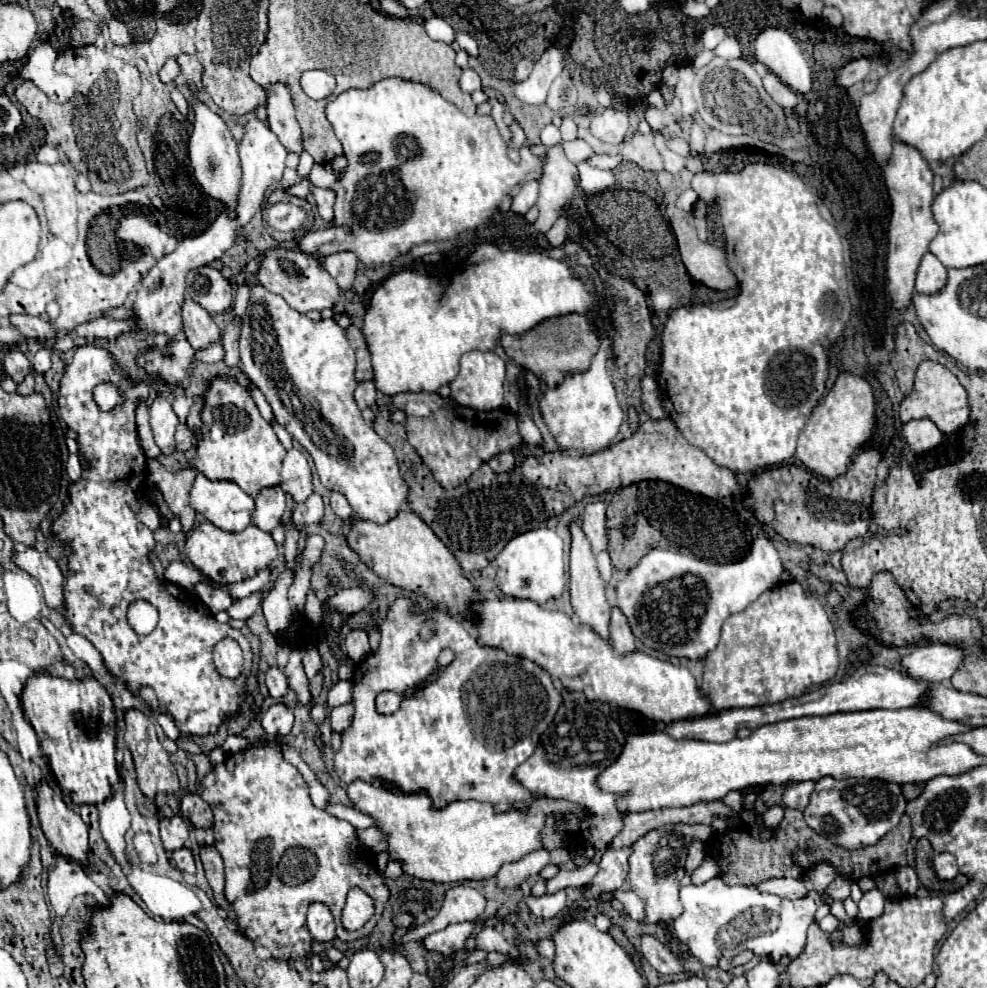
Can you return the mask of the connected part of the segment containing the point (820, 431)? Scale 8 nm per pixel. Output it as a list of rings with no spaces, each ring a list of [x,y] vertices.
[[[840,374],[828,396],[822,404],[818,404],[800,432],[796,458],[812,472],[834,480],[848,472],[852,458],[856,452],[864,450],[866,442],[872,440],[876,432],[876,416],[874,416],[874,392],[872,386],[854,376],[854,374]]]

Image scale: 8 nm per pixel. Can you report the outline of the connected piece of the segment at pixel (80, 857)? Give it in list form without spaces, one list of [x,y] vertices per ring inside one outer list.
[[[46,782],[38,784],[40,826],[56,854],[88,866],[88,828],[82,818],[52,792]]]

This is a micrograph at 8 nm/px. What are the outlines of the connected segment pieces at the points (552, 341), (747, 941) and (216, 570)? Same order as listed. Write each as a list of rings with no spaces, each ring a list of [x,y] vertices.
[[[572,312],[572,314],[548,318],[548,320],[536,324],[532,330],[524,332],[520,336],[502,334],[500,346],[504,348],[504,352],[508,354],[508,358],[514,364],[534,372],[538,378],[542,378],[546,382],[546,386],[554,388],[564,378],[564,374],[586,370],[590,366],[592,356],[598,352],[600,338],[590,328],[588,320],[582,314]]]
[[[712,878],[700,886],[694,886],[694,884],[682,886],[680,900],[682,900],[684,912],[672,922],[672,928],[680,938],[680,942],[688,946],[690,954],[696,960],[700,960],[700,964],[706,968],[716,968],[722,956],[734,958],[744,950],[752,950],[758,956],[766,956],[778,966],[792,962],[792,958],[796,958],[806,946],[806,930],[812,924],[814,912],[818,908],[816,902],[806,902],[806,898],[786,900],[772,894],[760,894],[750,886],[728,886],[722,878]]]
[[[206,520],[200,526],[196,526],[194,530],[190,530],[190,534],[186,538],[184,554],[212,582],[216,582],[216,584],[234,584],[234,582],[252,578],[256,572],[268,568],[270,562],[278,554],[276,548],[278,546],[272,540],[272,536],[268,532],[262,532],[258,526],[248,526],[240,534],[230,534],[230,532],[224,532],[216,526],[212,526],[212,522]]]

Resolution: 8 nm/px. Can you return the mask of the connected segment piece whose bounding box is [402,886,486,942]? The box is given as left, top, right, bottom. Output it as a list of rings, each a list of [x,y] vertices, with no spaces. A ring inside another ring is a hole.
[[[468,886],[450,888],[446,892],[446,900],[440,912],[432,920],[416,928],[408,928],[408,932],[402,936],[402,942],[418,942],[424,936],[438,932],[450,924],[476,921],[476,918],[482,916],[484,908],[486,908],[486,898],[476,888],[468,888]]]

